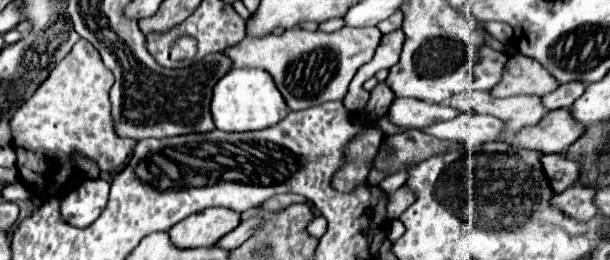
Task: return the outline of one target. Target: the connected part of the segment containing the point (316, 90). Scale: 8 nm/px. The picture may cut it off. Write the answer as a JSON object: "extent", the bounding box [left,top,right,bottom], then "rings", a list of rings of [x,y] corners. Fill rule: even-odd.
{"extent":[226,28,382,110],"rings":[[[304,28],[286,30],[280,36],[268,34],[264,38],[244,38],[236,46],[226,48],[226,56],[232,58],[236,68],[262,68],[266,70],[280,94],[284,96],[290,110],[312,108],[330,100],[344,100],[348,84],[358,68],[372,60],[382,32],[372,28],[342,28],[338,32],[308,32]]]}

